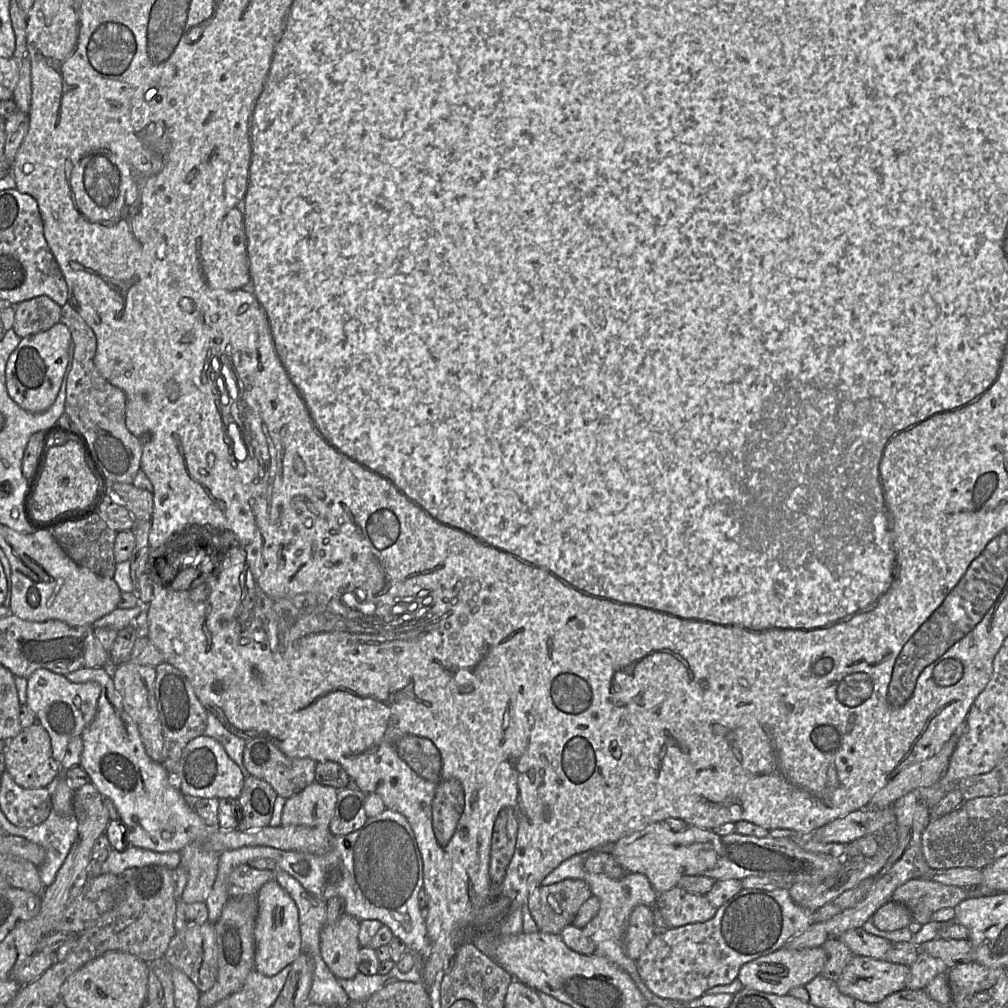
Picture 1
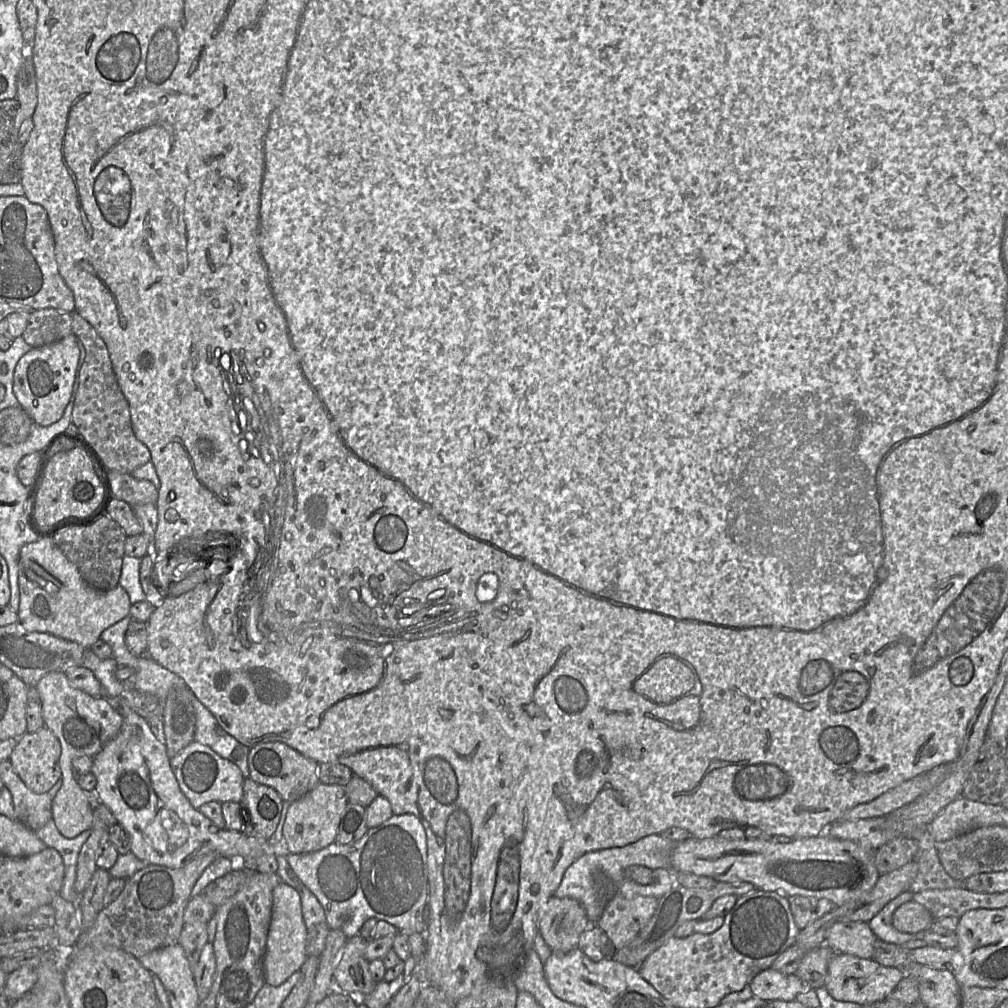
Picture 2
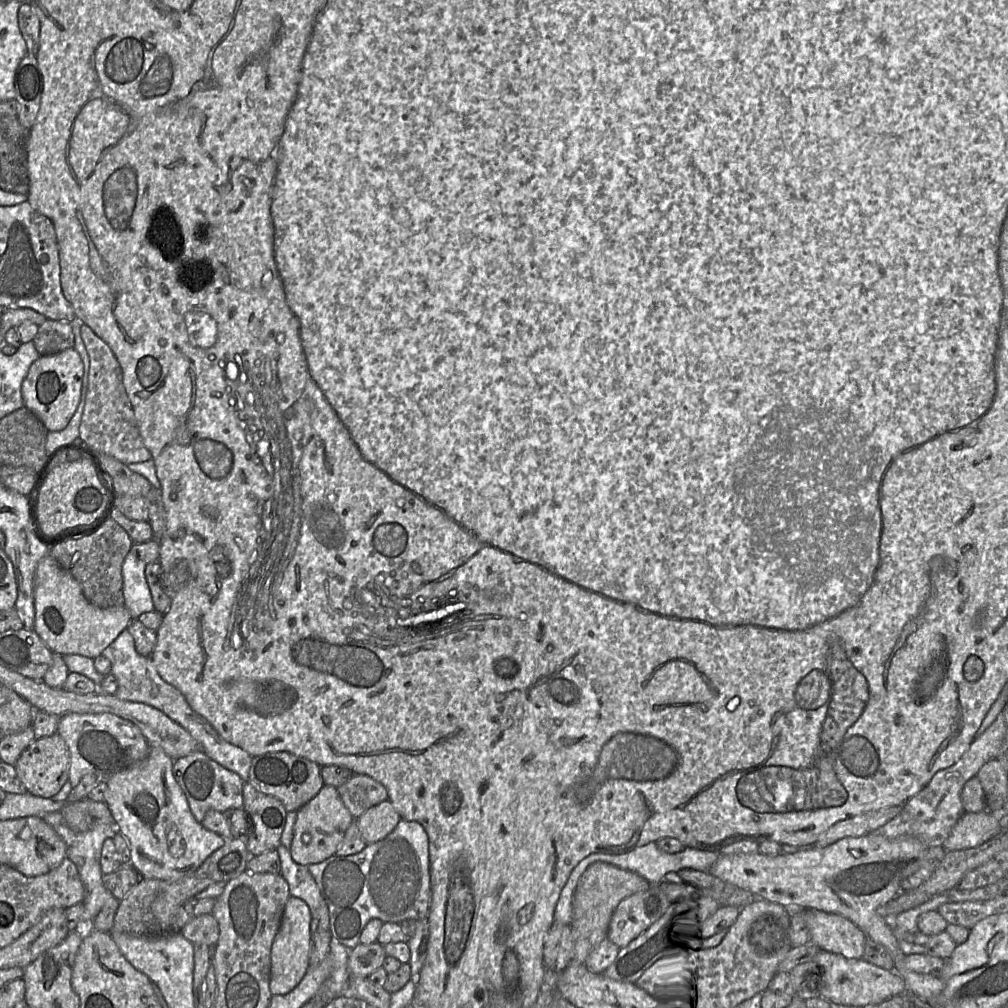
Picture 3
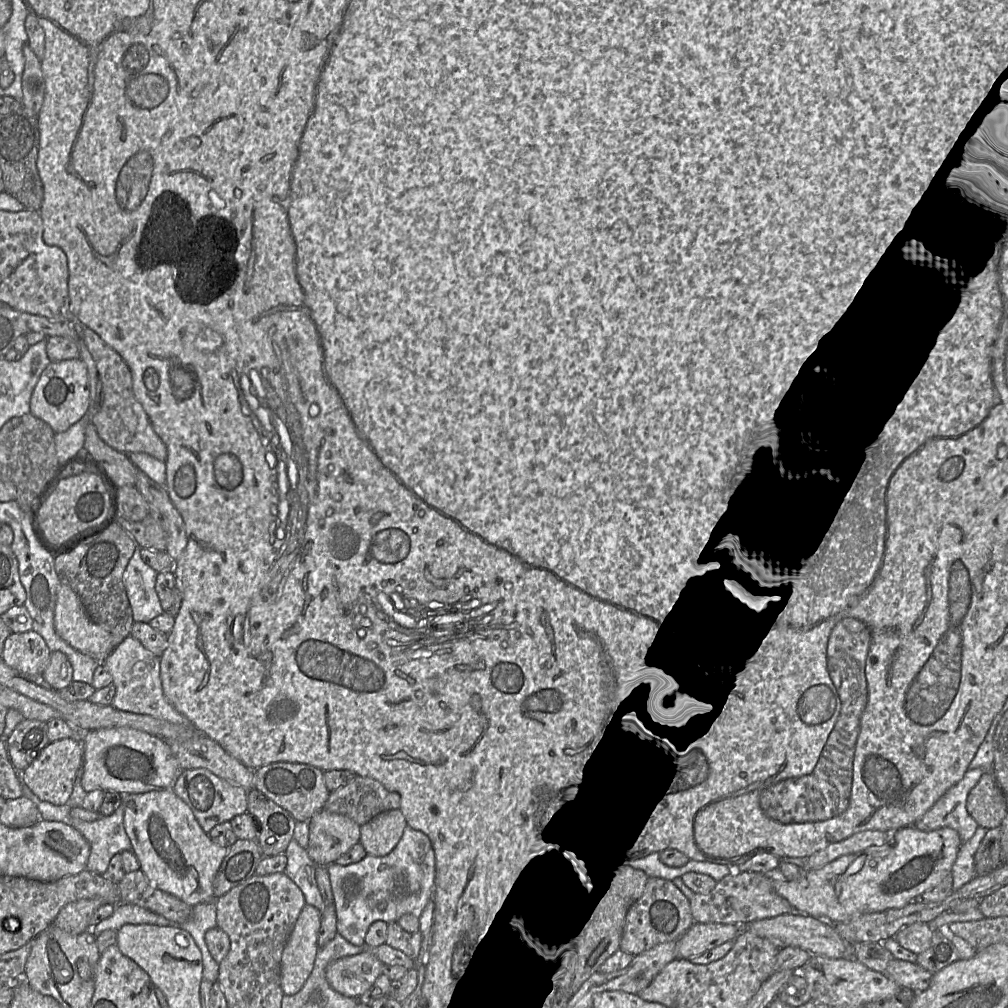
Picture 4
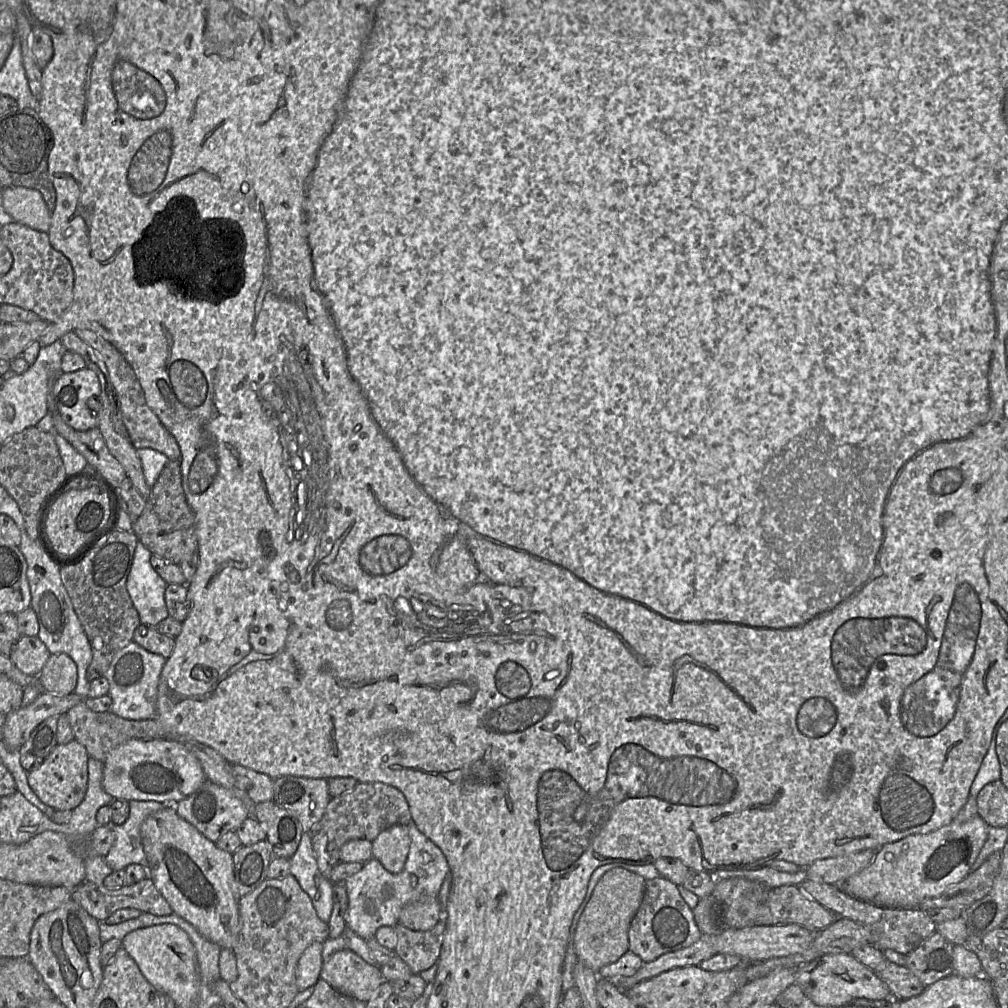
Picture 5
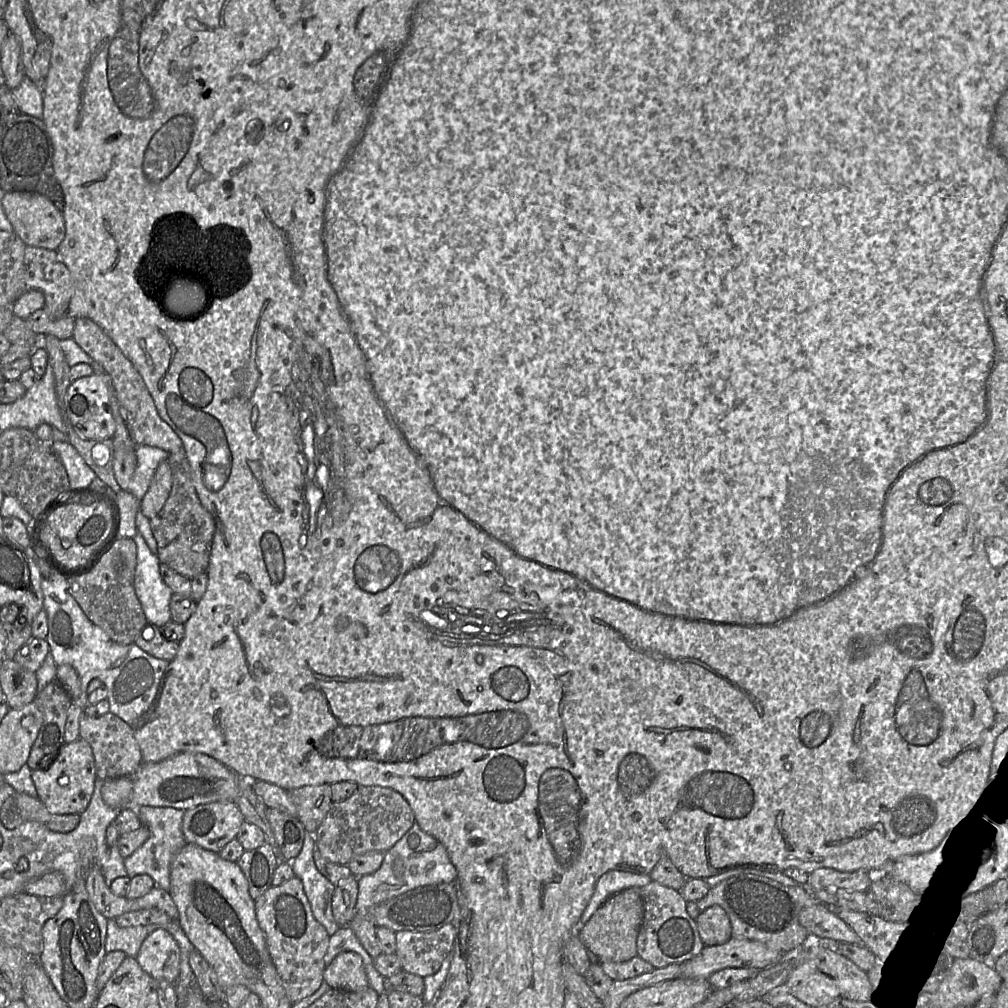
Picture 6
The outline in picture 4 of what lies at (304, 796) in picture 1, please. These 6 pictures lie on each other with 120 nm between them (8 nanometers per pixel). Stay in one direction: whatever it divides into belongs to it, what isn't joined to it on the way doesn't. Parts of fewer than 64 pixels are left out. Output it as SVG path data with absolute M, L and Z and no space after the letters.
M325 808L308 821L309 857L318 866L328 866L360 842L360 826L352 819Z

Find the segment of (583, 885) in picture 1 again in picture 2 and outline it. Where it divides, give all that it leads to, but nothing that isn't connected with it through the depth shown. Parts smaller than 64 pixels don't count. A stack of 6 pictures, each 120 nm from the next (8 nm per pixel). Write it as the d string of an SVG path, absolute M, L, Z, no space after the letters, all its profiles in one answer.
M552 896L539 910L538 930L552 952L577 948L580 935L591 925L584 907L575 899Z

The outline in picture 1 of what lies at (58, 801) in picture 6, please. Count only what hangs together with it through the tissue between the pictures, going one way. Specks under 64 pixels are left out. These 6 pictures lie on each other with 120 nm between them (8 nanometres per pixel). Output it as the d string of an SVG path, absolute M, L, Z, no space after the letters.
M38 722L22 728L17 736L7 742L4 750L5 771L25 789L44 788L58 774L58 762L53 757L51 739L45 728Z

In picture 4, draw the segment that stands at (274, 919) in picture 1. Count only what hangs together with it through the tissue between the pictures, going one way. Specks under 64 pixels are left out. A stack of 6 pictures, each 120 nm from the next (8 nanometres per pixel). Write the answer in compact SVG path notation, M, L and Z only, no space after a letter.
M306 904L284 947L281 958L281 988L287 996L297 994L312 973L319 951L321 917L317 908Z

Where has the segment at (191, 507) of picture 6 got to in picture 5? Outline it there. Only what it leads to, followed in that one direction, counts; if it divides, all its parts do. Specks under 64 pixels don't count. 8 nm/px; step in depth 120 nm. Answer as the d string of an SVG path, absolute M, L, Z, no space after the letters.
M169 460L165 465L151 488L142 514L133 520L132 531L152 555L167 562L178 565L198 553L195 515L183 491L180 460Z

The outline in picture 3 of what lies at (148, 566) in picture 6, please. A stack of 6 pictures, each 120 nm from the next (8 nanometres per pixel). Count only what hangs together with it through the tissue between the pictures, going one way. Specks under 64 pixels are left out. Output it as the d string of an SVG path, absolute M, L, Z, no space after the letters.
M129 551L122 565L125 607L132 619L137 619L144 612L154 610L151 592L145 577L146 564Z

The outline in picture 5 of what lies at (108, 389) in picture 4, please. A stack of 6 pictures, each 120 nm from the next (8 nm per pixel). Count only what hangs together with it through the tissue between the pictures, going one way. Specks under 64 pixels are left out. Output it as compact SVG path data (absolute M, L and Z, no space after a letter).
M76 329L73 332L81 340L89 344L104 361L115 391L122 421L135 449L151 448L163 453L169 460L179 460L181 452L176 439L162 425L159 418L147 405L141 384L124 356L110 342L92 330Z

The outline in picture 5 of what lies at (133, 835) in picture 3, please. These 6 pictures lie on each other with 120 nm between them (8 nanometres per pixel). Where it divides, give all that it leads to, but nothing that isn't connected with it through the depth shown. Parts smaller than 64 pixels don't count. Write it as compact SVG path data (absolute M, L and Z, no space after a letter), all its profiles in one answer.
M175 805L147 817L141 825L141 839L147 858L148 877L170 904L173 912L193 925L211 942L232 950L240 932L239 900L234 878L233 855L220 849L191 823L181 818Z

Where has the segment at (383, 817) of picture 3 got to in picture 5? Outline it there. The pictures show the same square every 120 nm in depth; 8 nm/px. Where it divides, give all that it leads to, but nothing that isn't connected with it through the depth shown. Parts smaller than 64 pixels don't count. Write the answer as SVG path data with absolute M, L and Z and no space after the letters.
M392 825L371 842L372 856L391 873L399 873L405 867L410 846L408 829L408 825Z

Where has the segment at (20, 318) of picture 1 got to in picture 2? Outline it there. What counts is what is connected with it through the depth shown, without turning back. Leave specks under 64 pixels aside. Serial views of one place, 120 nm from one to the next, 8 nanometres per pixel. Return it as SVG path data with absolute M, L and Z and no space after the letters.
M44 308L29 312L22 337L32 348L38 348L58 342L71 333L72 314Z

